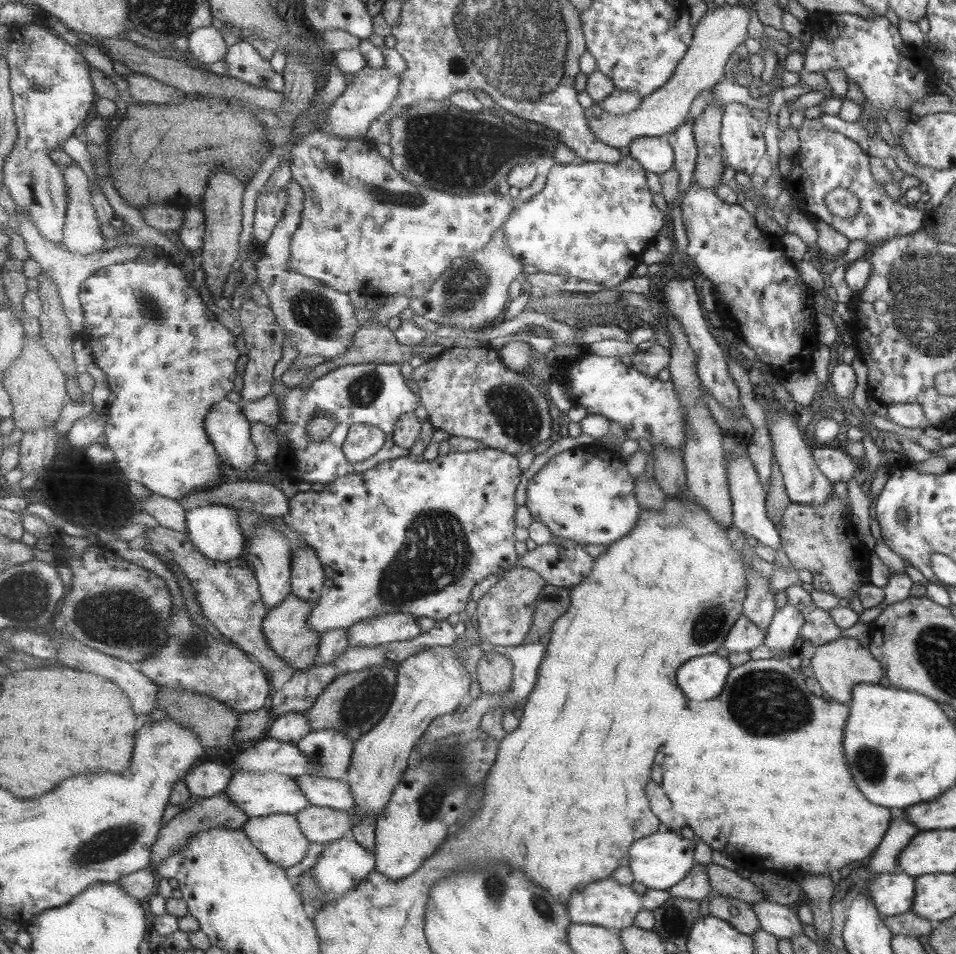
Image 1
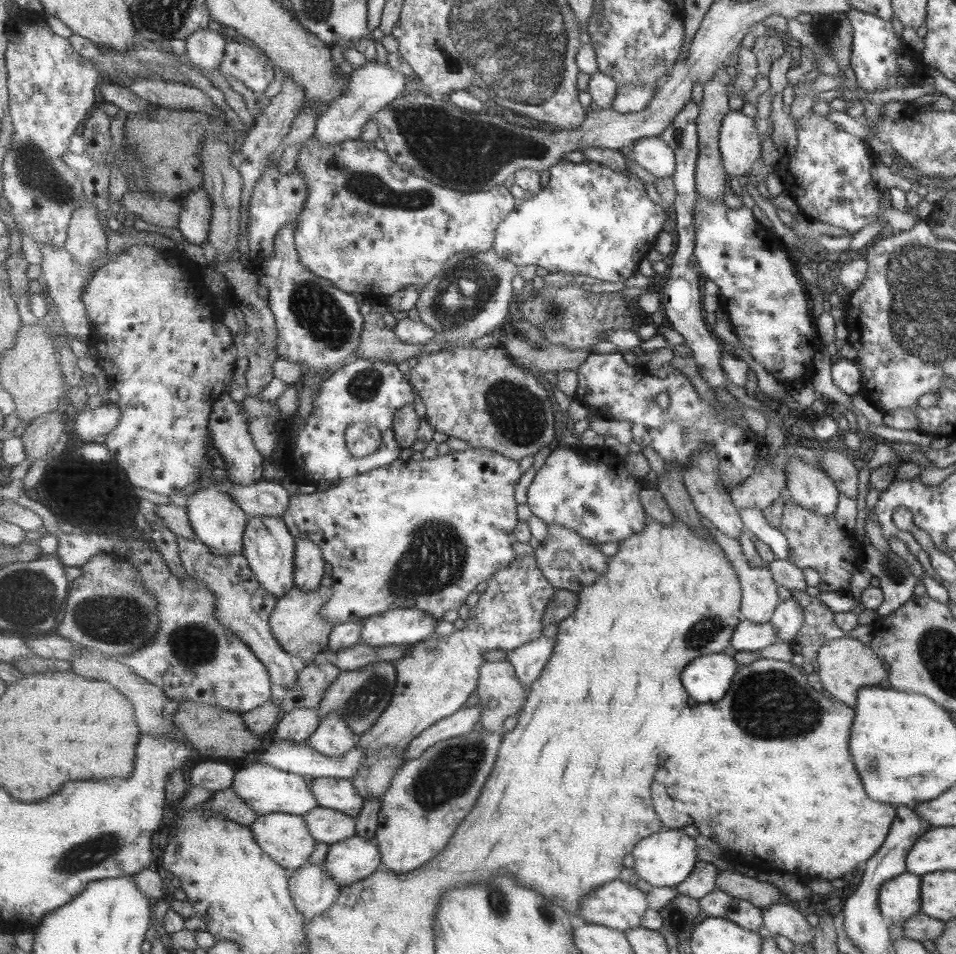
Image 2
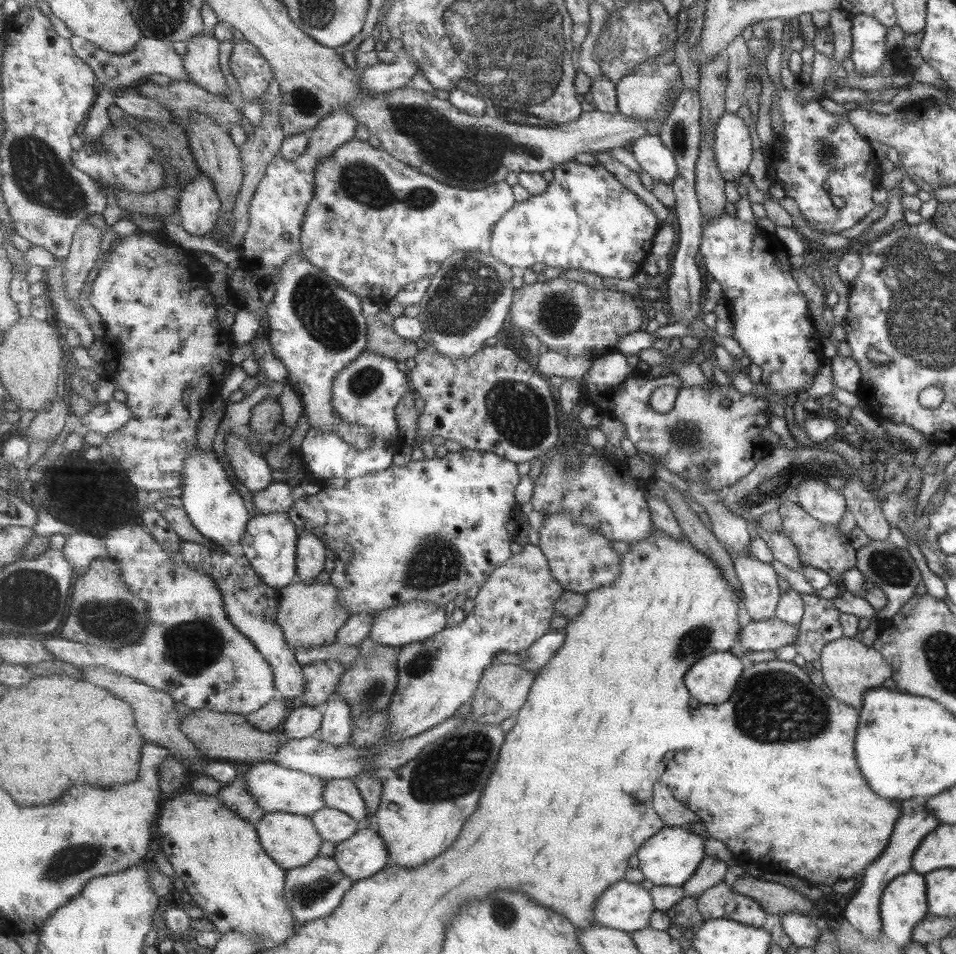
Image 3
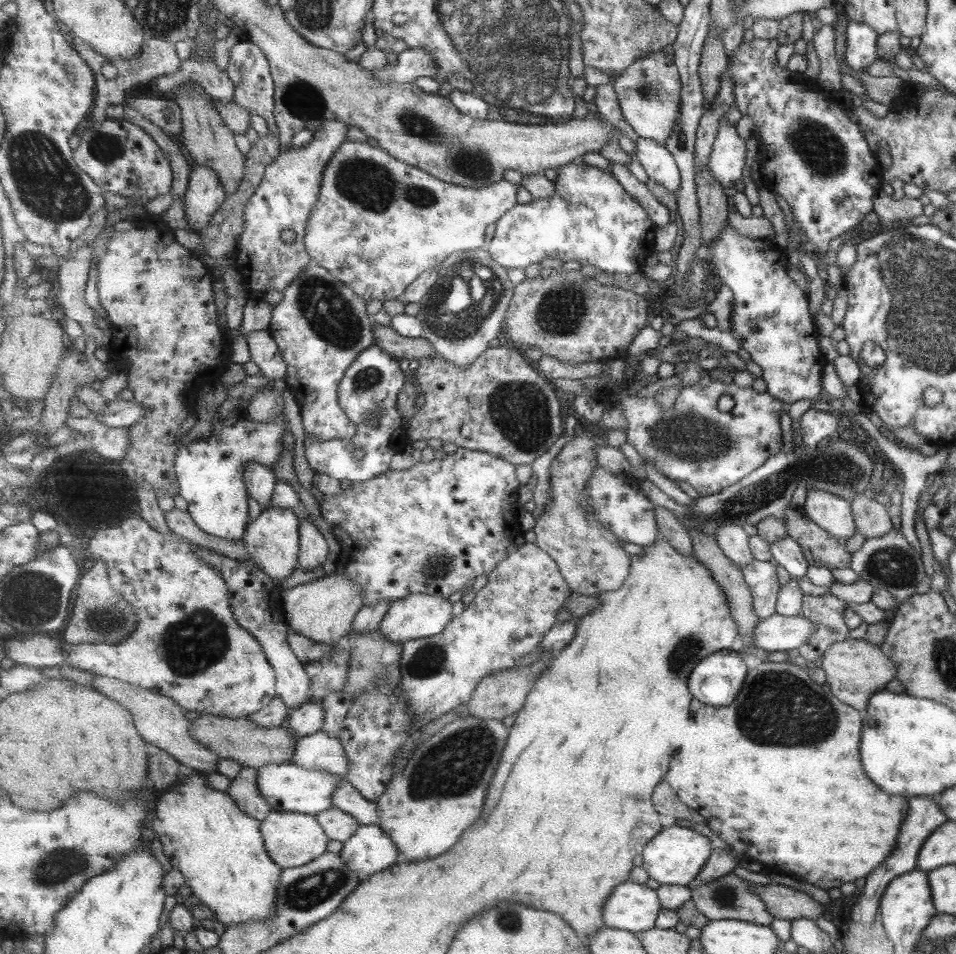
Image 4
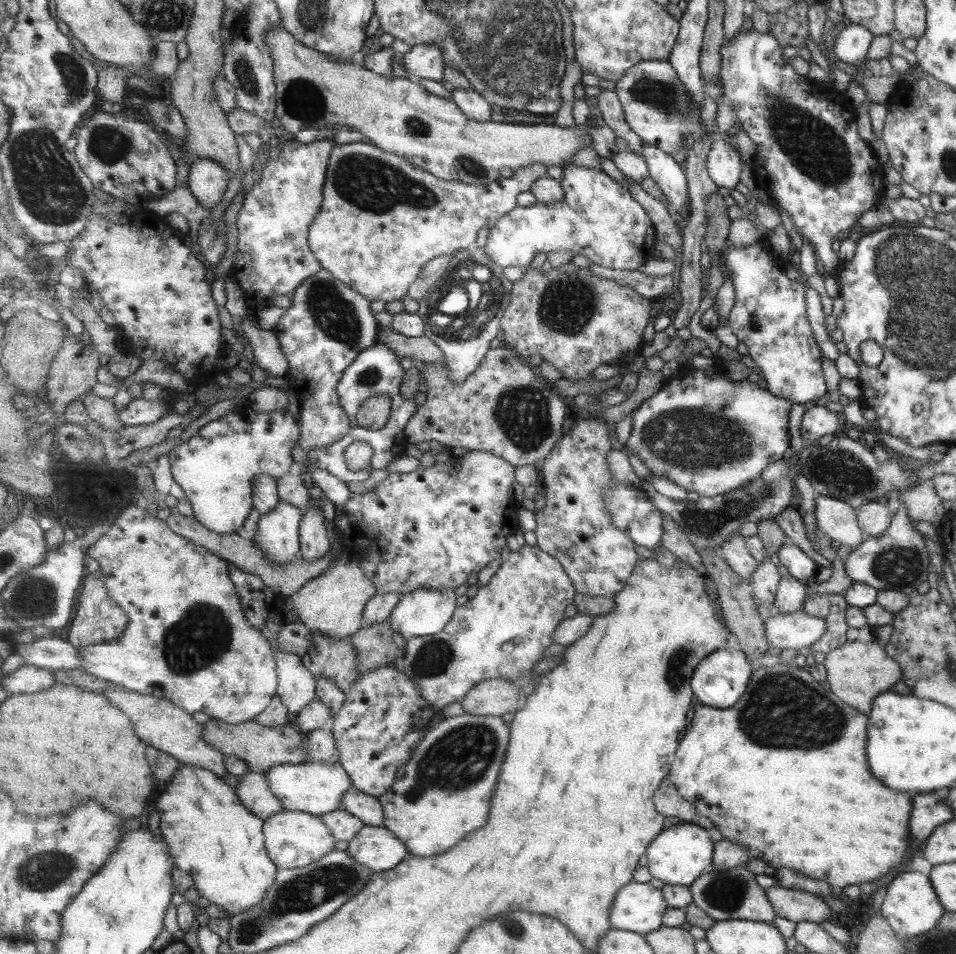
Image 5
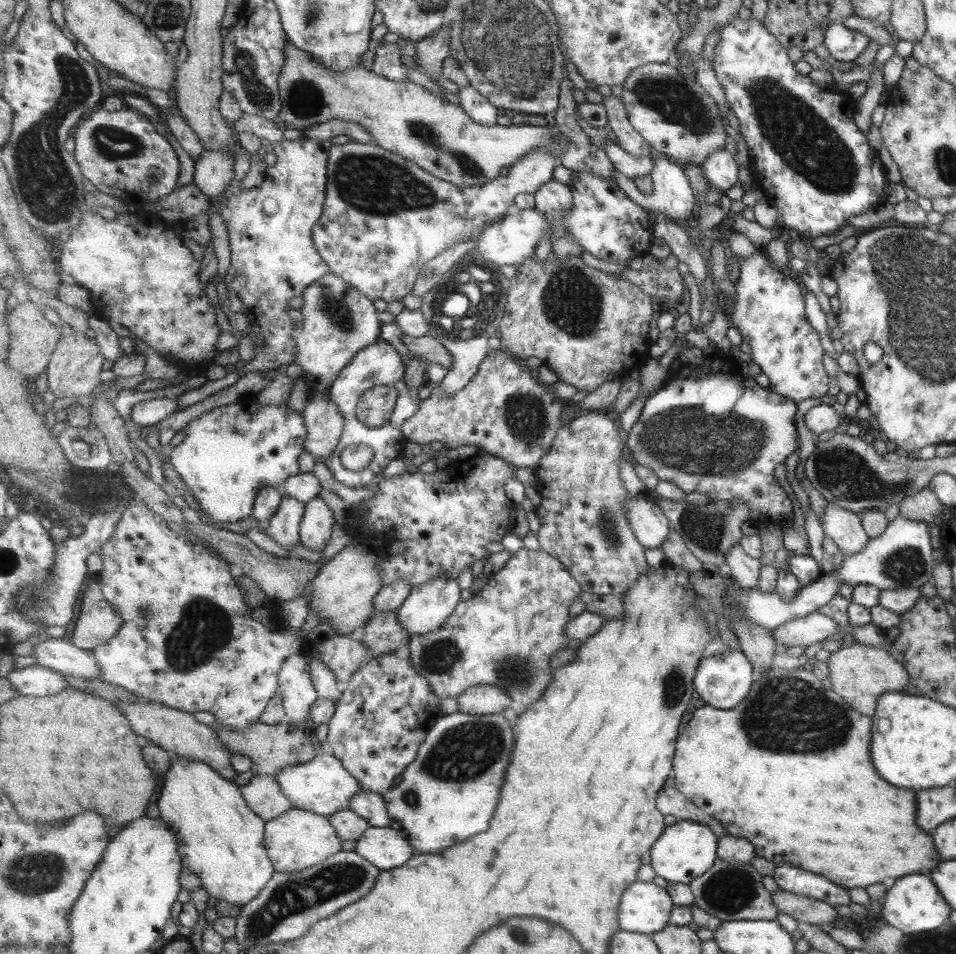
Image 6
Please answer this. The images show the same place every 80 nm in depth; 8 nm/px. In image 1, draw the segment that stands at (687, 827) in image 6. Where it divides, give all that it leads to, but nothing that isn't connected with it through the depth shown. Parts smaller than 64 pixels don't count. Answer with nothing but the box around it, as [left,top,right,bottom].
[629,830,693,890]

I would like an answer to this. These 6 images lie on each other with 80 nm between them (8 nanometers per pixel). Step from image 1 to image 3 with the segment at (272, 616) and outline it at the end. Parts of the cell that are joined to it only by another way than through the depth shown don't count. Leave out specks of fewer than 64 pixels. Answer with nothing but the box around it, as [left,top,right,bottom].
[277,581,351,650]

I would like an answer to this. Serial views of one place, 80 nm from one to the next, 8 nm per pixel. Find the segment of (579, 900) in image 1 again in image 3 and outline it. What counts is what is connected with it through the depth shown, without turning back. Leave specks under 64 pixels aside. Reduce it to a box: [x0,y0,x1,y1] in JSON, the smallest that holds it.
[592,879,653,934]

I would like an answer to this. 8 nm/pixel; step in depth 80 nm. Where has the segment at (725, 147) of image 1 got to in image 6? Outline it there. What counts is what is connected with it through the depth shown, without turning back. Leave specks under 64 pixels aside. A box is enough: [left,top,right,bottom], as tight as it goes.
[701,150,738,191]

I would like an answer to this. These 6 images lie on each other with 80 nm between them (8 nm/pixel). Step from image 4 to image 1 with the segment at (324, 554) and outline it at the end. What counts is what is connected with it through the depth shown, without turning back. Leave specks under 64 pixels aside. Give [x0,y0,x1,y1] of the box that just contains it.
[292,546,326,602]

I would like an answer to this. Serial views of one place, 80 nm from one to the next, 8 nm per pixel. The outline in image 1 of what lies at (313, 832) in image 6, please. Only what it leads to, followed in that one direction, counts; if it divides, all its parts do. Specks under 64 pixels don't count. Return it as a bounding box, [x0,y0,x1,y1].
[242,814,310,868]

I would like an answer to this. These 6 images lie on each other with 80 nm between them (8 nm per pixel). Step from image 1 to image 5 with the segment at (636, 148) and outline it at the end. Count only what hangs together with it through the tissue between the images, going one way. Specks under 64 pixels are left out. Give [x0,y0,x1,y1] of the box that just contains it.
[639,143,689,214]

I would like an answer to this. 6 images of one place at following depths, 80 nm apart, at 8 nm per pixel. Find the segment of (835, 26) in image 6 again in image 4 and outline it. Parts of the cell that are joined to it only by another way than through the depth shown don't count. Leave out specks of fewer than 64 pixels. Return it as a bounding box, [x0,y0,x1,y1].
[848,22,878,72]

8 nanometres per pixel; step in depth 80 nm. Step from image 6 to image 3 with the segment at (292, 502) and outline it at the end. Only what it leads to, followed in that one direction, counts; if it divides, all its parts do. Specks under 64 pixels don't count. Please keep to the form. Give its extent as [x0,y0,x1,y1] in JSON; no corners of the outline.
[239,512,300,591]

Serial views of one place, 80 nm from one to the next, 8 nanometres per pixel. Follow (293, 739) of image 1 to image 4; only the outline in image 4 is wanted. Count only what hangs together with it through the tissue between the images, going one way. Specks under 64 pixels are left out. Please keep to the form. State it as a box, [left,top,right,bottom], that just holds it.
[288,702,326,737]

